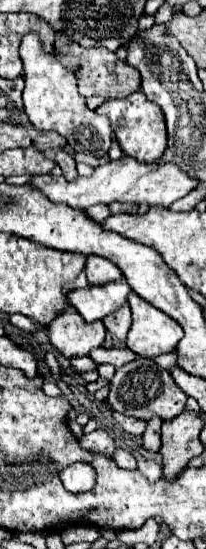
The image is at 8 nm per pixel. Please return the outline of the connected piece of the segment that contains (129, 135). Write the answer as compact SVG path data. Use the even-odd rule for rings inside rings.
M141 91L131 93L123 99L107 99L95 111L99 115L109 117L115 139L117 139L117 143L121 145L121 149L127 157L133 157L133 159L139 159L139 161L145 161L145 163L149 163L149 161L153 163L163 155L163 151L167 147L167 131L165 131L163 111L155 103L147 101Z

